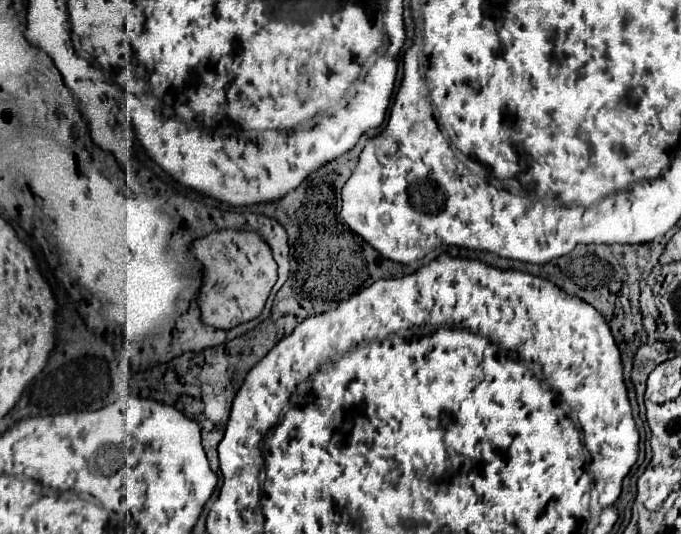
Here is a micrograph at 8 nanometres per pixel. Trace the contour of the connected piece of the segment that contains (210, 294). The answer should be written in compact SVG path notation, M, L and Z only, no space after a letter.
M221 230L197 238L193 244L189 246L189 252L199 262L203 274L197 294L201 322L219 330L231 330L257 318L273 284L277 282L277 264L263 238L245 230Z

